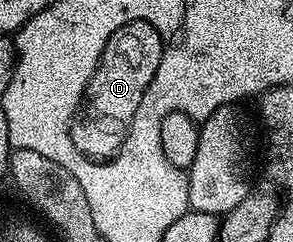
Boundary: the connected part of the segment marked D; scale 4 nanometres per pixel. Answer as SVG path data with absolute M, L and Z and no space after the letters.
M127 22L122 29L108 37L103 50L99 51L96 70L88 82L84 101L76 117L72 119L72 139L78 152L82 152L85 158L90 158L99 164L111 162L120 153L120 149L128 141L132 121L138 112L138 104L142 104L142 96L148 85L152 83L152 77L156 74L163 55L164 42L160 39L157 30L148 22Z

